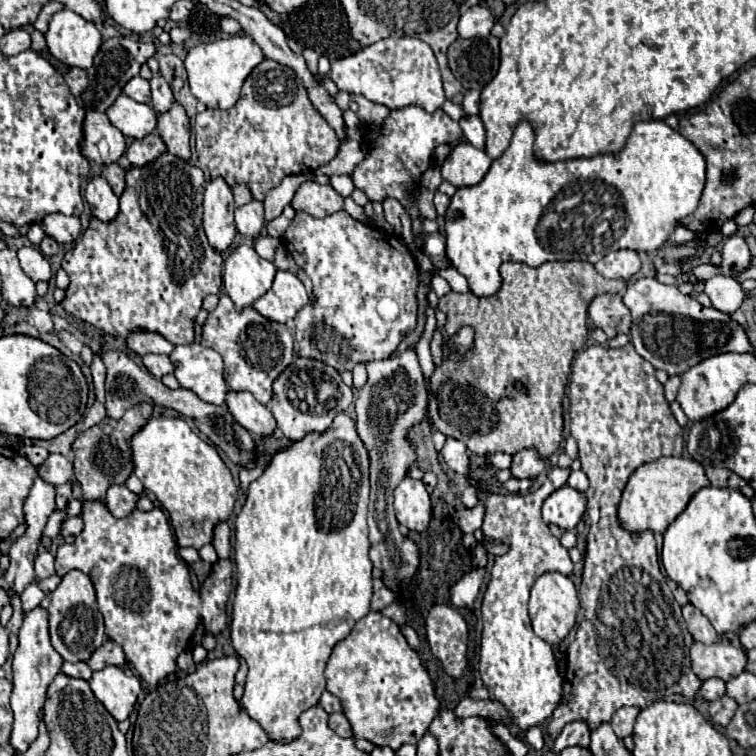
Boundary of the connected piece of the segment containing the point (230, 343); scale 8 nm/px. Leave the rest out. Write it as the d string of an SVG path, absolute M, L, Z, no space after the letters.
M220 295L218 307L210 311L202 327L200 345L206 345L222 355L224 379L230 391L248 391L262 405L268 405L272 399L272 383L276 377L280 377L280 373L294 361L294 337L290 329L282 323L268 321L250 305L236 311L228 295Z

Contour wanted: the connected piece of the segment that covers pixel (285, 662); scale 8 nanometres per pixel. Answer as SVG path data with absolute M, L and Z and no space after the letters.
M340 413L334 417L334 423L324 433L310 433L304 439L296 441L288 449L278 451L268 469L250 485L248 499L236 517L236 533L234 533L234 559L236 559L236 597L232 607L232 647L236 649L238 657L242 657L248 663L248 677L244 683L244 695L238 701L240 709L248 713L268 735L270 741L276 741L280 745L286 745L288 741L296 741L300 737L300 723L298 717L304 713L304 709L310 709L312 705L318 705L320 695L326 689L324 669L326 661L332 653L332 647L342 641L352 627L370 613L370 597L372 597L372 561L368 557L368 527L366 527L366 507L368 507L368 453L356 433L354 419L346 413Z

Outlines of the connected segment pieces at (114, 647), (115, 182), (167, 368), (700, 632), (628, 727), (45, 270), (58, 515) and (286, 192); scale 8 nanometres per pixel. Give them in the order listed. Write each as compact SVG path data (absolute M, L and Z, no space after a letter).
M106 641L102 647L96 649L96 653L92 653L92 657L86 661L88 667L92 671L100 671L108 665L116 665L116 667L122 667L126 663L126 657L124 657L124 651L118 643L114 641Z
M110 163L110 165L104 169L104 177L106 177L106 181L110 183L112 191L114 191L116 195L122 195L124 187L126 187L126 171L124 171L118 163Z
M144 355L144 357L142 357L142 363L144 363L144 367L146 367L156 379L162 379L164 375L174 373L172 361L170 361L168 355Z
M690 603L684 605L682 615L684 615L686 623L688 623L688 631L694 637L694 641L700 641L704 645L712 645L712 643L718 641L718 633L710 625L710 621L694 605L690 605Z
M620 707L620 709L614 713L610 725L612 725L616 737L624 739L624 737L632 735L632 727L634 727L634 721L636 721L636 717L638 717L638 711L640 711L638 707Z
M22 247L22 249L18 249L18 259L20 259L24 273L32 281L50 281L50 277L52 277L50 263L46 261L46 257L38 249Z
M64 507L64 509L56 509L56 511L48 517L48 523L46 523L46 529L43 531L43 536L52 537L52 539L60 537L60 535L62 535L60 529L62 529L62 523L64 523L66 519L68 519L66 507Z
M308 173L288 175L288 177L282 179L282 183L280 183L278 187L270 189L270 191L266 193L266 199L264 199L266 221L276 219L276 217L282 213L282 209L284 209L286 205L290 205L290 201L292 201L296 189L298 189L304 181L308 181L308 179L312 179L312 175L308 175Z

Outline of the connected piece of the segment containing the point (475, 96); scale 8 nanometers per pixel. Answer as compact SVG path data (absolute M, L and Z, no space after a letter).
M474 89L466 91L462 109L466 111L466 115L478 115L480 113L480 91L474 91Z

